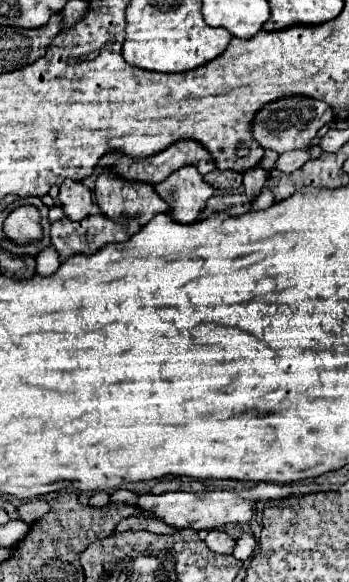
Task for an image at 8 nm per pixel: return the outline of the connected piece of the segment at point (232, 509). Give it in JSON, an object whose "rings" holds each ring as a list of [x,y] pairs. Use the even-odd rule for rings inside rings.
{"rings":[[[256,484],[250,490],[216,490],[216,492],[208,492],[208,494],[194,494],[194,492],[164,492],[160,496],[154,494],[142,494],[138,498],[138,506],[150,514],[154,514],[158,520],[162,520],[164,524],[172,526],[172,528],[192,528],[192,530],[216,530],[222,528],[226,524],[232,522],[240,522],[240,524],[248,524],[252,518],[252,508],[258,502],[274,502],[274,500],[284,500],[284,498],[292,498],[290,494],[290,486],[280,486],[280,484]]]}

